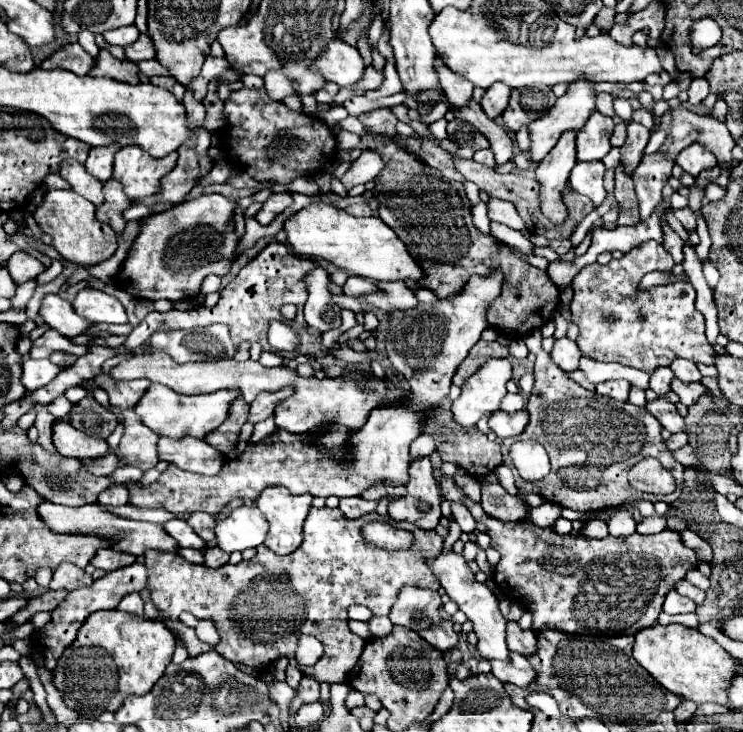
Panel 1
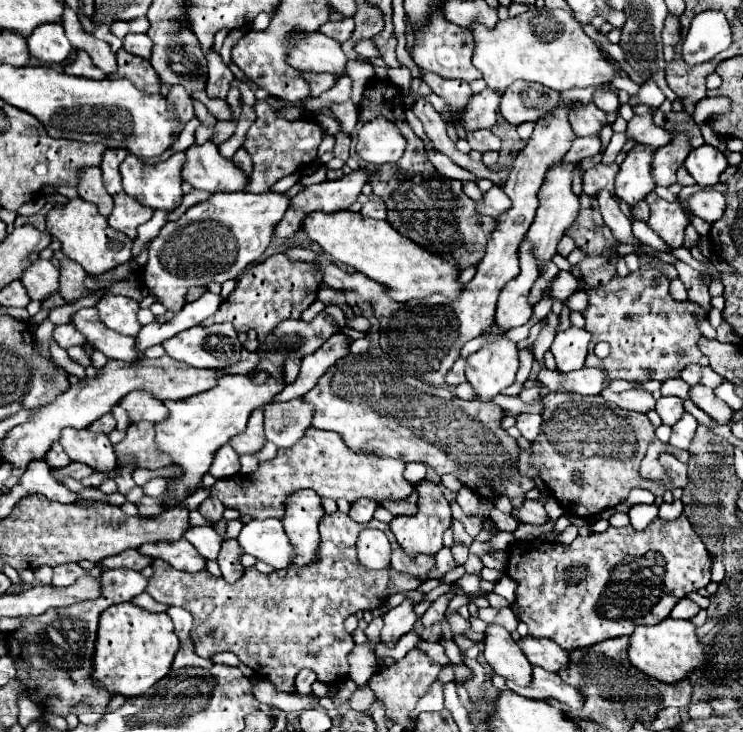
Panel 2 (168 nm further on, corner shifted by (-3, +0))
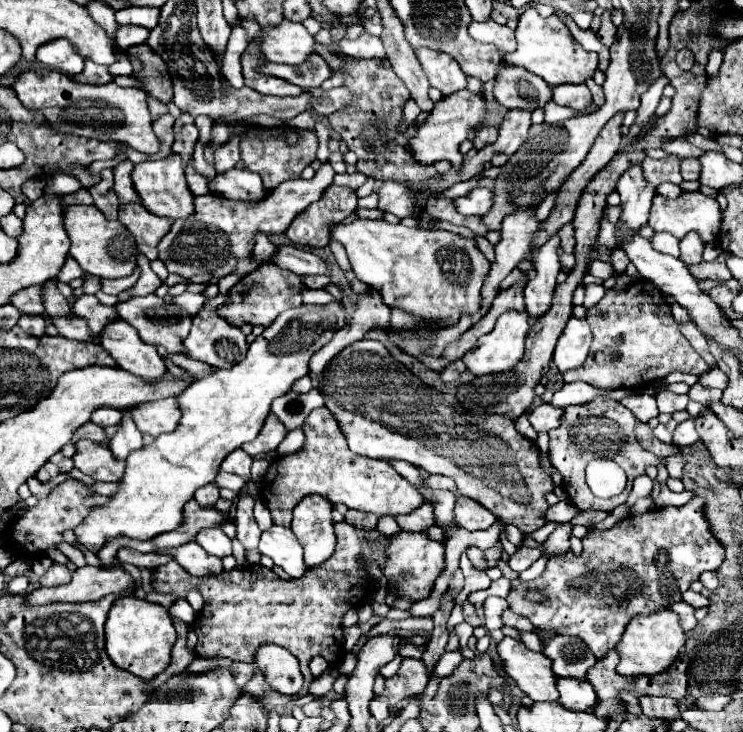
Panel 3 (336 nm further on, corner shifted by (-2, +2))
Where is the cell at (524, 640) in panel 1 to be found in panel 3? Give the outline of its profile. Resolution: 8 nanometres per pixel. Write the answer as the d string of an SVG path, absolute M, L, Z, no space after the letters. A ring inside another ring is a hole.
M547 637L541 645L541 653L545 653L545 657L551 659L553 673L559 677L585 679L589 667L593 667L593 663L597 661L595 655L577 637Z

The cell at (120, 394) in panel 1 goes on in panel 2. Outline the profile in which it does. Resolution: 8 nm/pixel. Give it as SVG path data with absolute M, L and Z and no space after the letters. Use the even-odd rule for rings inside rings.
M130 393L120 403L122 409L126 409L130 421L148 421L156 425L158 421L164 421L168 417L168 409L162 401L156 397L150 397L150 393Z

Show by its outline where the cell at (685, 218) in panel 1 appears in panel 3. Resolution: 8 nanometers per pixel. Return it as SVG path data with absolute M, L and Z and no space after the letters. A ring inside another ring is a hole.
M691 233L691 235L685 235L681 239L681 261L691 265L691 263L701 263L701 255L703 255L703 249L705 249L705 243L701 243L701 237L697 233Z

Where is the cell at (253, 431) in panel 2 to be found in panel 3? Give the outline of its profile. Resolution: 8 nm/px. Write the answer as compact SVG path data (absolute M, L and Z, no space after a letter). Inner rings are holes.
M269 415L269 417L265 419L265 423L263 423L259 435L257 435L257 439L241 445L241 449L247 451L251 457L257 457L257 455L261 455L261 453L275 451L277 445L283 441L285 433L287 433L287 431L285 431L285 427L277 421L277 417L275 417L275 415Z

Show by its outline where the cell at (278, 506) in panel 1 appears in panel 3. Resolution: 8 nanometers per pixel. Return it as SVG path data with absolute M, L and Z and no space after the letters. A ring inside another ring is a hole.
M307 495L293 509L291 531L305 549L305 565L325 563L335 549L331 503L321 495Z

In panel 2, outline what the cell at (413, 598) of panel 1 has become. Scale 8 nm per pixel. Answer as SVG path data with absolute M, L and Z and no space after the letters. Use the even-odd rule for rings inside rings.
M402 601L398 607L390 609L384 615L384 629L382 629L382 643L386 647L392 647L398 643L402 635L406 635L412 625L416 623L416 613L414 613L414 601Z

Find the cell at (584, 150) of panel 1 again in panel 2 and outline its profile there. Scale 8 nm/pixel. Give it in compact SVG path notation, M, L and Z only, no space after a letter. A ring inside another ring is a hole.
M578 103L574 109L570 109L570 125L578 137L598 135L606 125L606 113L602 113L594 103Z

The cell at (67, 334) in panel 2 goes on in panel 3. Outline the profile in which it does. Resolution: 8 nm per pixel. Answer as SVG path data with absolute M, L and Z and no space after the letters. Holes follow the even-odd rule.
M81 295L75 303L73 303L73 311L77 317L85 319L89 323L89 329L93 331L93 335L99 335L101 329L117 319L117 311L115 307L105 307L97 301L95 295Z

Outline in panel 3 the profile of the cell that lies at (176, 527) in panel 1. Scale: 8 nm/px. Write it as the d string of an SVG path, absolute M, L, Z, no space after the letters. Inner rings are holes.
M205 529L201 533L197 533L195 541L209 553L215 557L225 557L231 555L231 539L221 531L221 529Z

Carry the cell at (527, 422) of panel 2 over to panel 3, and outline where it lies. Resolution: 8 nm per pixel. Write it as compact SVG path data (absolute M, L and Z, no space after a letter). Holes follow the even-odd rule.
M539 405L535 409L531 409L529 413L529 423L533 425L533 429L537 433L541 431L551 431L555 427L559 427L559 417L561 417L563 409L561 407L551 407L551 405Z

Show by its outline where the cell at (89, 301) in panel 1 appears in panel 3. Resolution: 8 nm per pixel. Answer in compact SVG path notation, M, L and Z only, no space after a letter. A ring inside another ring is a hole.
M143 295L143 297L131 297L129 301L121 301L115 307L117 307L119 319L127 321L129 325L133 325L137 329L139 337L143 339L143 343L149 343L153 347L165 347L169 353L183 353L181 341L185 339L185 335L189 335L191 317L185 315L185 313L181 313L175 305L167 303L165 299L159 299L157 295ZM167 307L175 309L171 317L163 315L167 311Z

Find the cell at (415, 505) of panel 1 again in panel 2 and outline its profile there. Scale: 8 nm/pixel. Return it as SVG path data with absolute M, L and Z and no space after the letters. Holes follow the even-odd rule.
M424 481L424 483L416 485L416 491L420 495L418 513L414 517L394 517L394 521L390 523L390 529L392 529L398 545L406 551L406 555L410 555L410 557L414 557L418 553L436 555L442 549L442 533L450 527L450 521L452 521L450 505L444 499L440 487L430 483L430 481Z

